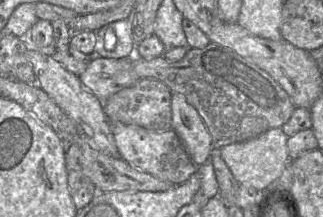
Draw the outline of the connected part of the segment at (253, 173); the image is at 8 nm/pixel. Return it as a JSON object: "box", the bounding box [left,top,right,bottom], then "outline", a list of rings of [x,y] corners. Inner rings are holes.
{"box":[221,127,290,194],"outline":[[[281,127],[272,128],[252,139],[221,147],[221,157],[239,184],[251,186],[266,194],[290,161],[287,140],[288,136]]]}

